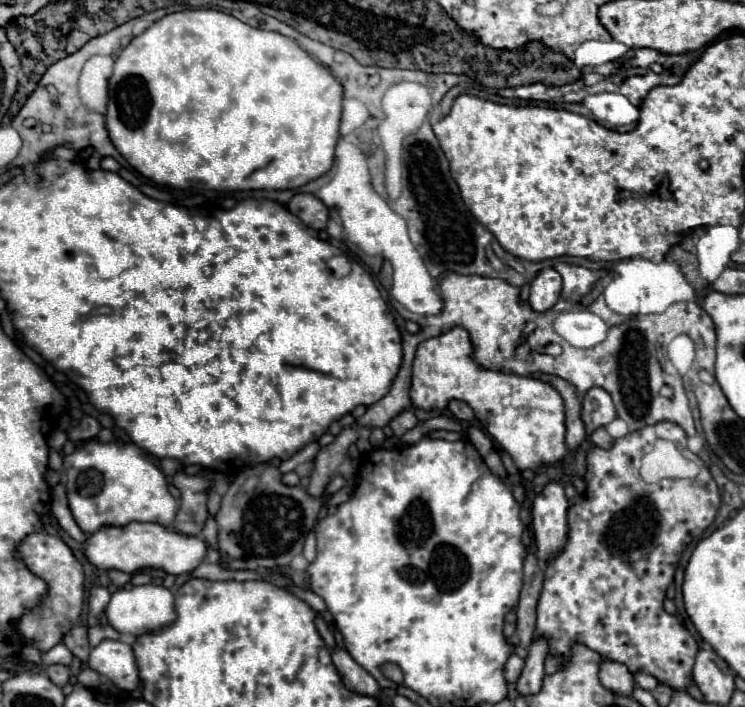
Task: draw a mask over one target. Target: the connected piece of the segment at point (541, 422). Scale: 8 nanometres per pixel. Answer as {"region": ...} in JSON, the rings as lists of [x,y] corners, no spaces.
{"region":[[[451,328],[451,332],[443,332],[443,336],[435,336],[419,344],[415,360],[413,360],[413,378],[411,378],[411,404],[419,410],[445,410],[451,400],[467,402],[481,428],[501,444],[501,448],[513,458],[519,470],[533,470],[543,472],[549,464],[555,464],[567,456],[565,448],[565,410],[563,398],[559,392],[537,378],[531,376],[517,376],[517,374],[503,374],[499,370],[479,368],[475,360],[471,360],[471,338],[467,336],[465,328]]]}

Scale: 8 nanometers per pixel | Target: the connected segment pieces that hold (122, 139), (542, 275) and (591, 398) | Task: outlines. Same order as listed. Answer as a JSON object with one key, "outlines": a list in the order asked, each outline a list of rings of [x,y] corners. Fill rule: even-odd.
{"outlines":[[[[183,10],[175,14],[167,14],[161,20],[153,22],[141,36],[133,38],[127,48],[121,50],[121,54],[115,60],[113,76],[109,80],[109,106],[105,114],[109,138],[115,144],[115,148],[121,152],[121,156],[133,166],[137,172],[141,172],[145,178],[161,184],[171,186],[177,190],[183,188],[207,188],[207,190],[219,190],[219,192],[233,192],[233,190],[289,190],[299,188],[319,176],[323,176],[331,164],[333,164],[333,152],[339,138],[339,118],[341,118],[341,100],[343,100],[343,88],[341,84],[331,76],[329,68],[319,66],[305,50],[299,48],[299,44],[279,32],[267,32],[259,28],[251,28],[237,20],[235,16],[223,14],[219,10]],[[315,148],[315,172],[301,172],[299,178],[291,178],[283,182],[279,172],[287,172],[291,164],[303,164],[303,150]]],[[[543,268],[531,282],[529,304],[535,312],[547,312],[555,306],[561,294],[561,276],[553,268]]],[[[591,388],[583,396],[581,418],[583,418],[587,434],[607,426],[611,420],[615,420],[615,408],[613,408],[611,396],[603,388]]]]}

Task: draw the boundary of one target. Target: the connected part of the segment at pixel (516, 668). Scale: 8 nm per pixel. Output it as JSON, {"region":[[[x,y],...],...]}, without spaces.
{"region":[[[511,654],[507,664],[505,664],[505,680],[507,682],[517,682],[517,678],[519,678],[519,674],[523,670],[523,664],[525,662],[517,654]]]}

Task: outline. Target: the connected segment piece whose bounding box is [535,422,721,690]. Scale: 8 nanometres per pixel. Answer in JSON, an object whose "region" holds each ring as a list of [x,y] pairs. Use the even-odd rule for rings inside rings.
{"region":[[[661,422],[661,424],[655,424],[655,426],[647,426],[643,430],[637,430],[637,432],[631,432],[619,440],[615,440],[615,444],[609,448],[609,450],[603,450],[603,448],[591,448],[589,454],[587,454],[587,474],[585,474],[585,482],[587,482],[587,490],[583,494],[583,498],[575,504],[569,506],[569,538],[567,538],[567,546],[565,550],[547,562],[547,568],[545,568],[545,580],[543,580],[543,592],[539,596],[539,604],[537,604],[537,628],[535,628],[535,638],[543,638],[549,646],[549,656],[555,656],[555,658],[561,658],[563,664],[567,666],[569,660],[571,660],[571,648],[575,644],[587,644],[587,648],[595,650],[601,654],[601,658],[605,660],[613,660],[613,662],[621,662],[629,668],[629,672],[647,672],[651,676],[655,676],[659,682],[671,686],[671,688],[677,688],[677,690],[685,690],[689,680],[691,680],[691,668],[693,668],[693,662],[695,662],[695,654],[699,650],[695,638],[689,634],[687,628],[683,628],[683,624],[679,622],[677,616],[673,614],[667,614],[663,610],[663,600],[665,600],[665,590],[667,586],[673,582],[673,574],[675,574],[675,566],[681,558],[681,552],[687,548],[689,542],[693,542],[695,538],[699,538],[707,528],[709,524],[715,520],[715,514],[717,514],[717,508],[721,504],[721,498],[719,498],[719,490],[717,490],[717,484],[715,480],[711,478],[709,474],[709,468],[703,464],[703,460],[695,454],[691,454],[687,448],[687,436],[685,432],[677,426],[677,424],[671,424],[671,422]],[[659,436],[663,436],[665,440],[671,440],[675,442],[675,446],[681,450],[681,454],[693,462],[699,464],[701,472],[697,474],[697,478],[693,480],[659,480],[657,484],[647,484],[641,480],[639,476],[639,468],[641,468],[641,456],[643,456],[643,448],[647,446],[649,440],[657,440]]]}

